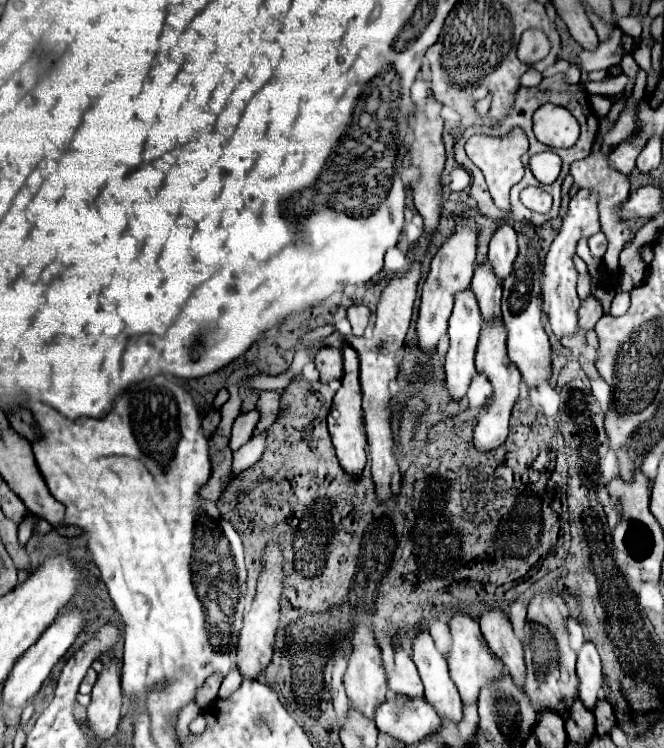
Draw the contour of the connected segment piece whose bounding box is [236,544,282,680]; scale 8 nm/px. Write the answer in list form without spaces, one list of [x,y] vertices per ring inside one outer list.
[[[268,544],[266,554],[264,554],[264,570],[258,580],[258,594],[252,602],[250,612],[244,616],[244,626],[240,630],[240,640],[238,640],[238,670],[246,680],[256,680],[266,666],[270,664],[272,658],[272,646],[276,638],[276,628],[280,620],[280,592],[282,592],[282,554],[276,544]]]

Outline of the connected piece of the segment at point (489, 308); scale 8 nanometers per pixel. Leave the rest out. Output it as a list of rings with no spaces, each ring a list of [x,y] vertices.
[[[488,262],[478,264],[474,278],[472,278],[472,290],[478,298],[480,314],[484,320],[500,318],[500,298],[502,298],[502,280],[492,272],[492,266]]]

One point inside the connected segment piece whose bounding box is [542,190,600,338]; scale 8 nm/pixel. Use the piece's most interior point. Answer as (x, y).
(559, 287)

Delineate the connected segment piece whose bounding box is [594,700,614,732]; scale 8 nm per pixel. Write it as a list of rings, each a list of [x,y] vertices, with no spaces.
[[[598,700],[596,708],[594,708],[594,716],[596,716],[596,732],[598,732],[598,724],[600,724],[598,720],[600,720],[600,718],[610,716],[610,718],[612,718],[612,724],[614,724],[614,710],[612,710],[612,706],[610,706],[608,700]]]

